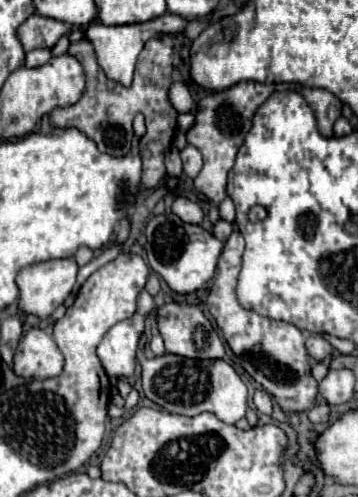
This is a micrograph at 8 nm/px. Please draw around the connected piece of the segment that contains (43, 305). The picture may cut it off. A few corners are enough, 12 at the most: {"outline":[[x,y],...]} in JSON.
{"outline":[[72,259],[24,267],[18,309],[40,319],[70,295]]}

